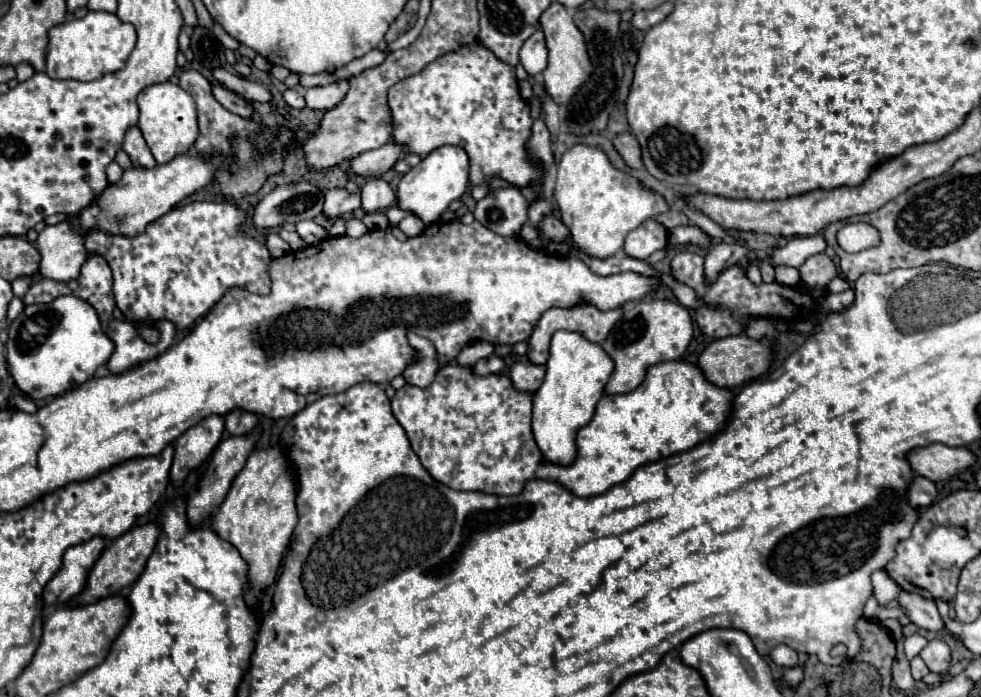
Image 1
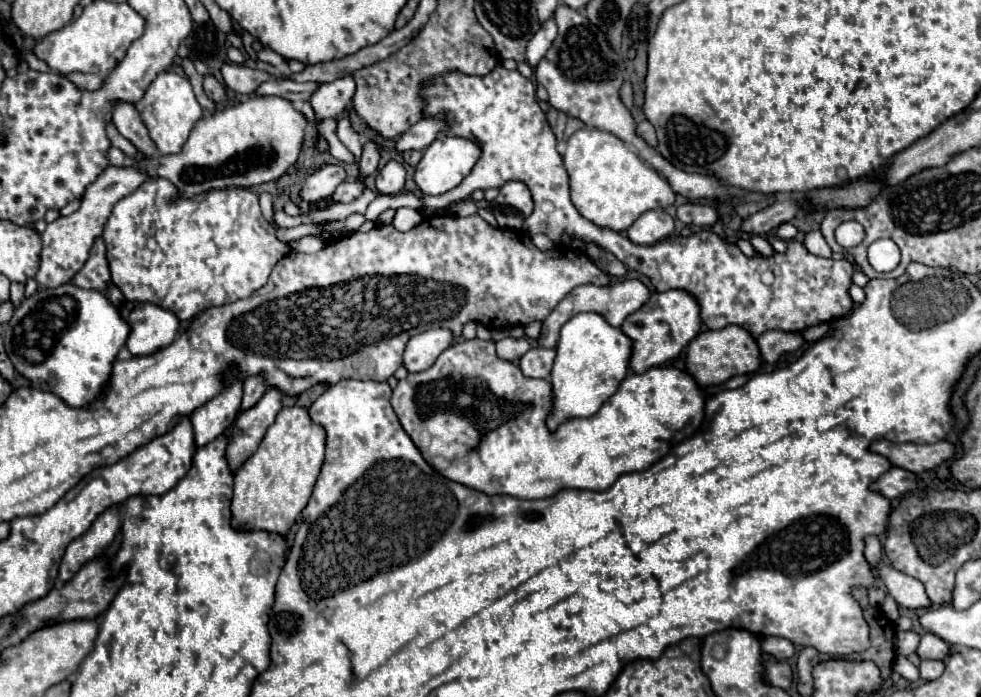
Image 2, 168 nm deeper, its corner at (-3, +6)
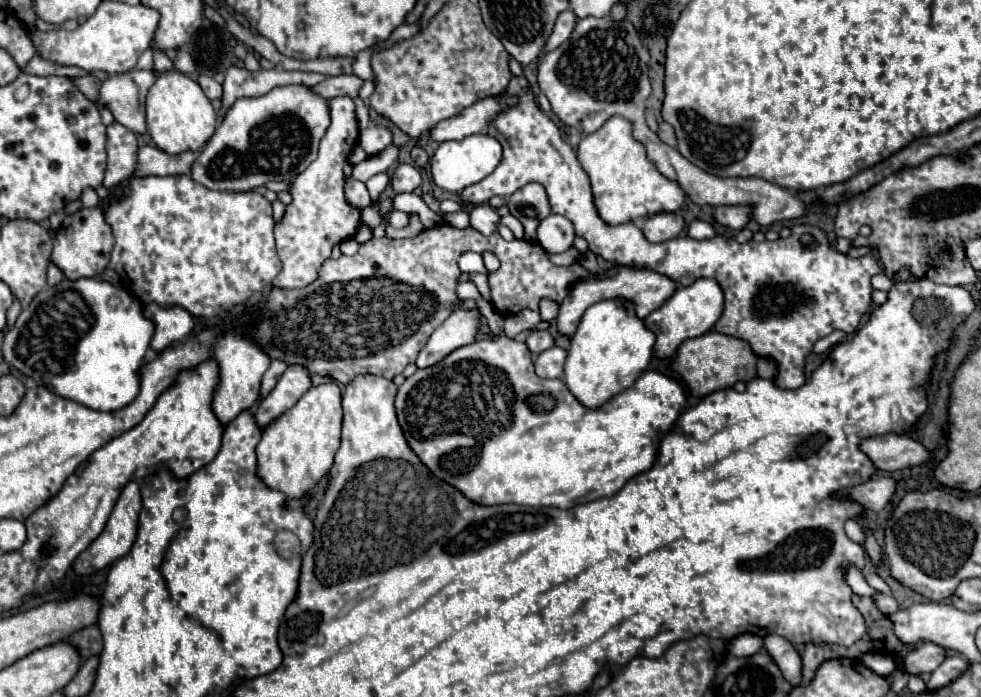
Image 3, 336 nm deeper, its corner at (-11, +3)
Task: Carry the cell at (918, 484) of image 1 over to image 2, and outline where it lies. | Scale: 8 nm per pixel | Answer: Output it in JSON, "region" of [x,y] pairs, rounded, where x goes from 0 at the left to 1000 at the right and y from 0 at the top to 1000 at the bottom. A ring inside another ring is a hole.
{"region":[[[906,671],[900,683],[896,683],[888,694],[888,703],[892,703],[894,709],[900,709],[906,717],[912,717],[923,706],[931,703],[933,697],[935,697],[935,686],[931,677],[920,671]]]}

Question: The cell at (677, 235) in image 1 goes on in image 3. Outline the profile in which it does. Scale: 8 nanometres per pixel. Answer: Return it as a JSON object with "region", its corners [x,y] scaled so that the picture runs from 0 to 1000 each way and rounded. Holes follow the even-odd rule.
{"region":[[[706,317],[706,320],[702,323],[700,334],[702,334],[706,343],[723,343],[723,340],[729,337],[729,329],[727,329],[723,320],[719,320],[719,317]]]}

